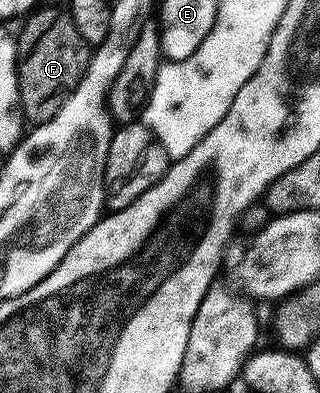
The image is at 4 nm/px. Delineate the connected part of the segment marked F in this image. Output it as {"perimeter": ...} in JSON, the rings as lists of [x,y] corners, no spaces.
{"perimeter":[[[69,16],[56,19],[35,40],[30,55],[27,58],[25,55],[16,66],[21,111],[29,121],[31,118],[31,123],[47,122],[56,116],[56,112],[60,112],[60,108],[86,75],[86,65],[90,62],[91,53],[91,47],[87,46],[74,19]]]}

